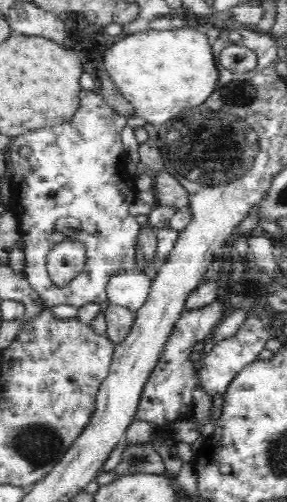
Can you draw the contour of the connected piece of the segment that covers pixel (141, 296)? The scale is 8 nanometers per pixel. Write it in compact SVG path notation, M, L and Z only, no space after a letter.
M139 269L111 277L106 287L110 305L138 310L149 297L152 280Z

